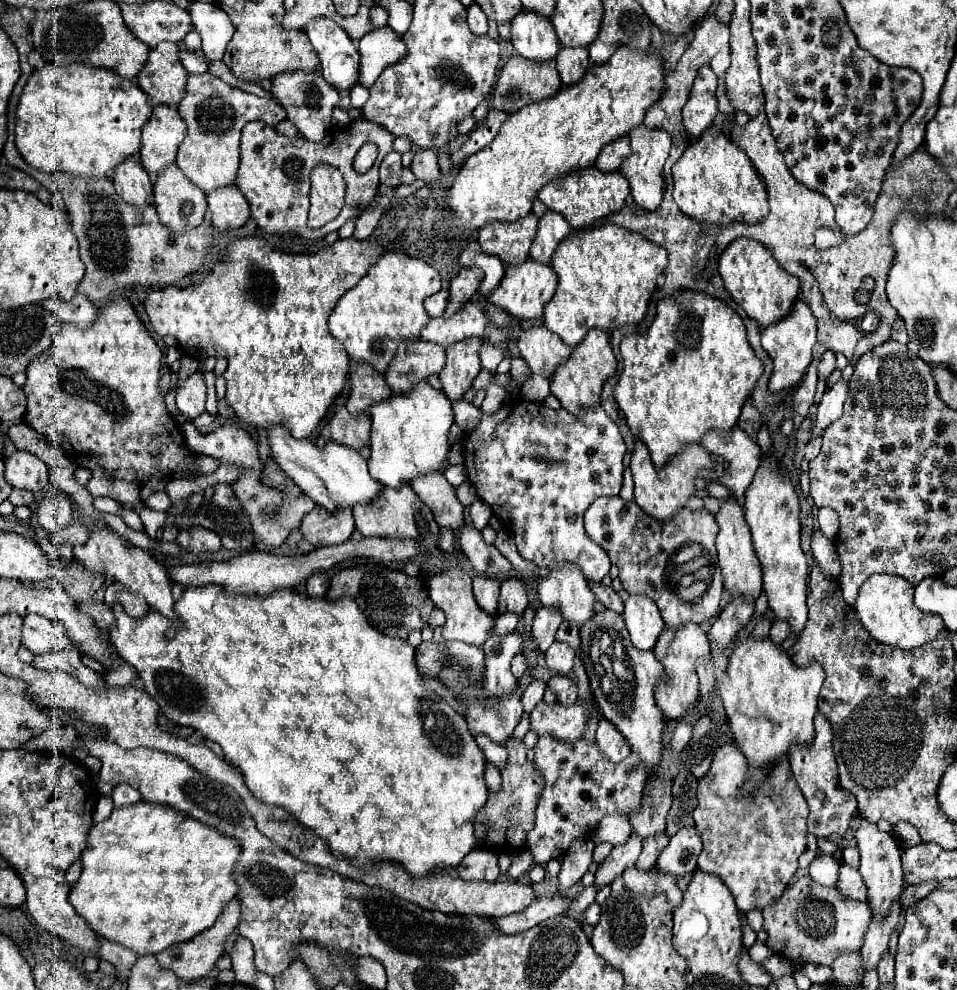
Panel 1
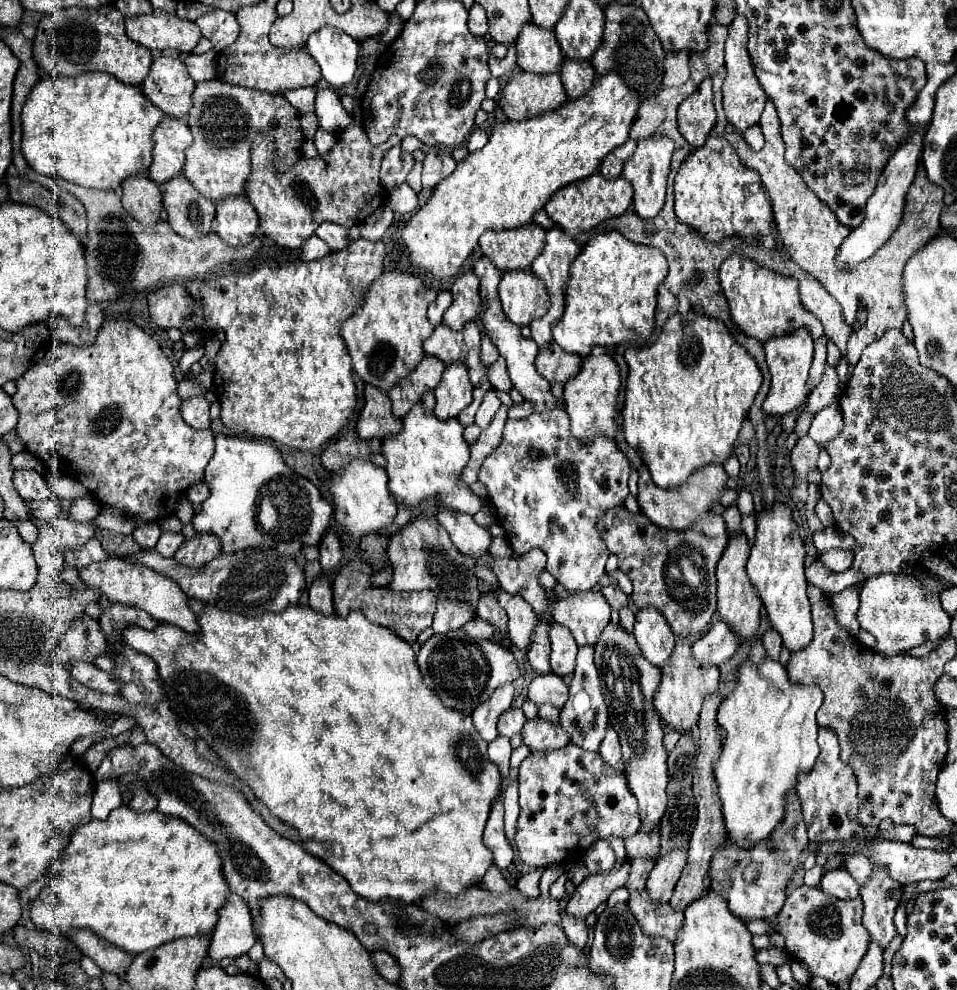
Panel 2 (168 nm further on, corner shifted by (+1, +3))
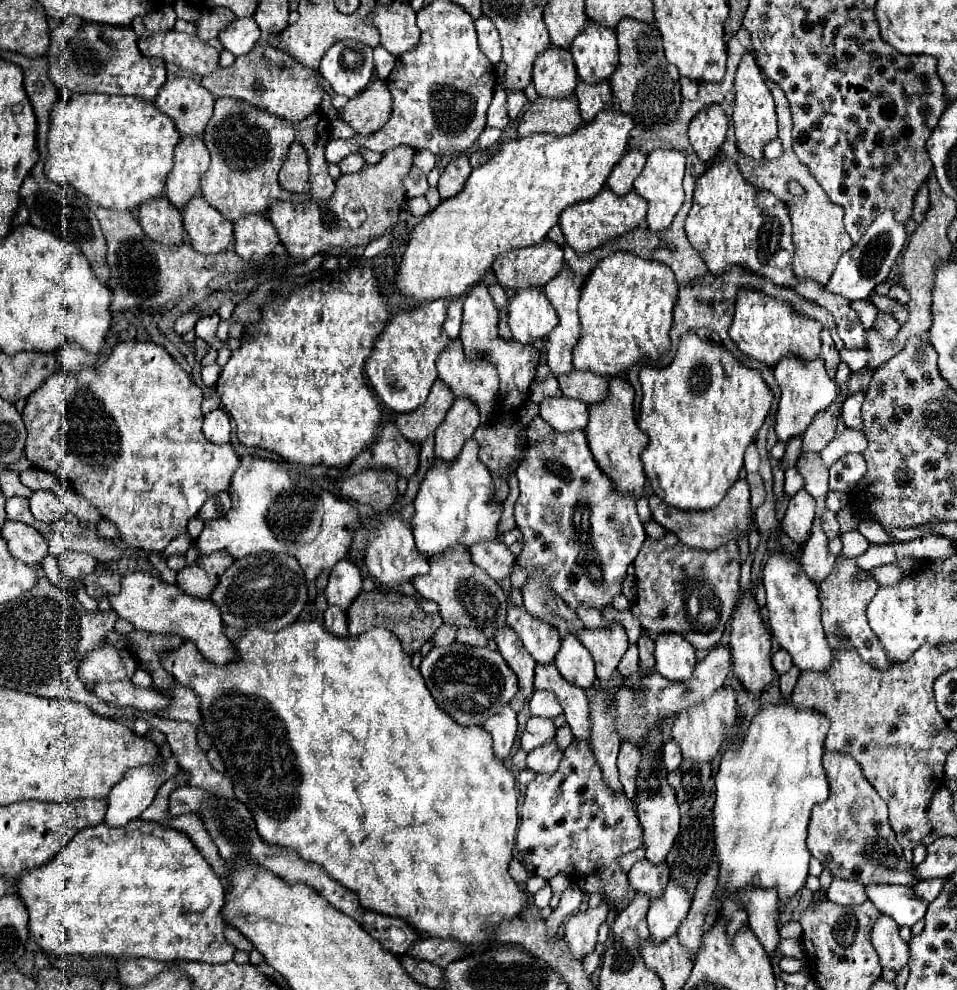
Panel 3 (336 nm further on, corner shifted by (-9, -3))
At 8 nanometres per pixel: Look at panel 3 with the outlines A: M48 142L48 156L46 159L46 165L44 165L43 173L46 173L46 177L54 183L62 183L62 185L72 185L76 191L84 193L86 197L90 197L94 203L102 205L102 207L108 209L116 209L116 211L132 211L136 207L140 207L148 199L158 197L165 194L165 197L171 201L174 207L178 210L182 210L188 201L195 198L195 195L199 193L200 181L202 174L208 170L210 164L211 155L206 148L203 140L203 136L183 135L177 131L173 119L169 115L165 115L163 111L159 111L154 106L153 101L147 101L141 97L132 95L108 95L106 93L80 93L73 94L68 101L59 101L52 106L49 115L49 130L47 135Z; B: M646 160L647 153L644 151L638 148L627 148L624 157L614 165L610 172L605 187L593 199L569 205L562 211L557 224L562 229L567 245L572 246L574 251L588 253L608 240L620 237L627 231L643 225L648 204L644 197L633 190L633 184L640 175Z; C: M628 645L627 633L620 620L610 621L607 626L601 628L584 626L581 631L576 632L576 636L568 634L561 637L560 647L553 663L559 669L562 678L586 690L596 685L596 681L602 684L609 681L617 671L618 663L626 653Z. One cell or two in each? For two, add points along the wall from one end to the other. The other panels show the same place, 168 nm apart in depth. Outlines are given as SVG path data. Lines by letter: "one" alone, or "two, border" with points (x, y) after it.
A: two, border (181, 136), (173, 148), (173, 162), (164, 180), (163, 193)
B: two, border (605, 186), (617, 194), (625, 194), (632, 190)
C: two, border (575, 636), (589, 652), (594, 664), (597, 680)

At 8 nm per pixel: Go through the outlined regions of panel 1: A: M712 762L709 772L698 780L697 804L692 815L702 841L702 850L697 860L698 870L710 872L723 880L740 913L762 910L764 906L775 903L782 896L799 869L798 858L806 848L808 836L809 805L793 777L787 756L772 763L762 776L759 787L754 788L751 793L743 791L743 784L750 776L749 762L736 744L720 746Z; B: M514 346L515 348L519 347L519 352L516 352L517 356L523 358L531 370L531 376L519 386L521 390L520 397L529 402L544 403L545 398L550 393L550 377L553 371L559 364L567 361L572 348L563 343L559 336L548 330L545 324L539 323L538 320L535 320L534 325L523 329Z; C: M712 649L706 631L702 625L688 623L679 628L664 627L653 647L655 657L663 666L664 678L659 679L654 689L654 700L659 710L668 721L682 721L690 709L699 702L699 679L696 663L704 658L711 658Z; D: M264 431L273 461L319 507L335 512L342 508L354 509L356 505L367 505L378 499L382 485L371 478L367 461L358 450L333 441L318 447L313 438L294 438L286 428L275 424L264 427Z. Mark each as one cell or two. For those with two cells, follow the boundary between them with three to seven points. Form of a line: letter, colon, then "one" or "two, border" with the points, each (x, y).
A: one
B: one
C: one
D: one

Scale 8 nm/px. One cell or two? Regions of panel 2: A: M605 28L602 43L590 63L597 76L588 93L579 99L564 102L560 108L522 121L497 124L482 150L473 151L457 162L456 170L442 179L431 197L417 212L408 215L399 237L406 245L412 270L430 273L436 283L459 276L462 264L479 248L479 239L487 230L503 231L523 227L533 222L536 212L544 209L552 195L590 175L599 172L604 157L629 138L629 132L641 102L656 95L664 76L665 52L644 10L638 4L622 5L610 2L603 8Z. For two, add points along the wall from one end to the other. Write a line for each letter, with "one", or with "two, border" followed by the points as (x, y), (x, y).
A: two, border (597, 76), (611, 71), (615, 72), (638, 95), (641, 101)

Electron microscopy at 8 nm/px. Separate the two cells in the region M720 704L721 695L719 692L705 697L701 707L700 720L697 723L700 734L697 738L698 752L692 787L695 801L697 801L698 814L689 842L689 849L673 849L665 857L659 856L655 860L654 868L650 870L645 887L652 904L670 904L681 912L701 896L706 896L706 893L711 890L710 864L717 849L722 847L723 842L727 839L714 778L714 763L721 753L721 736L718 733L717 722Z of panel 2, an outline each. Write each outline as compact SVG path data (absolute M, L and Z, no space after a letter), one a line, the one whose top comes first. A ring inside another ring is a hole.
M719 692L705 697L701 707L700 720L697 723L700 734L697 738L698 752L692 785L698 808L697 821L687 850L686 866L669 902L670 906L681 912L686 910L688 905L700 899L701 896L706 896L706 893L711 890L710 864L717 849L722 847L723 842L727 839L717 794L717 784L714 778L714 763L721 753L721 736L718 733L719 725L717 722L717 712L720 704L721 695Z
M673 849L665 857L655 860L650 870L645 891L652 904L665 905L671 901L674 889L686 866L687 849Z

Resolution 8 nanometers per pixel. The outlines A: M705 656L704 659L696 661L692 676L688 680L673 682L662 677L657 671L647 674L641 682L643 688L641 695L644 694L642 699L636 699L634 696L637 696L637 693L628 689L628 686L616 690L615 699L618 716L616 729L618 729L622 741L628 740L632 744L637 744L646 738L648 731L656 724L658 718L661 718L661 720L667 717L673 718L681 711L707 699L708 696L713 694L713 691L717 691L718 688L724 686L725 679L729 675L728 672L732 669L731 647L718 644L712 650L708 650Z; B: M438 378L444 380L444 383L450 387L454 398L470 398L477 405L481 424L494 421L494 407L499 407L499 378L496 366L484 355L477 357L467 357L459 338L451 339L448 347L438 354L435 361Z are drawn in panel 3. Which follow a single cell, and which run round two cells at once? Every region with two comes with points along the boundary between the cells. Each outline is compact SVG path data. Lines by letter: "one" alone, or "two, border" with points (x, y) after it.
A: one
B: one

